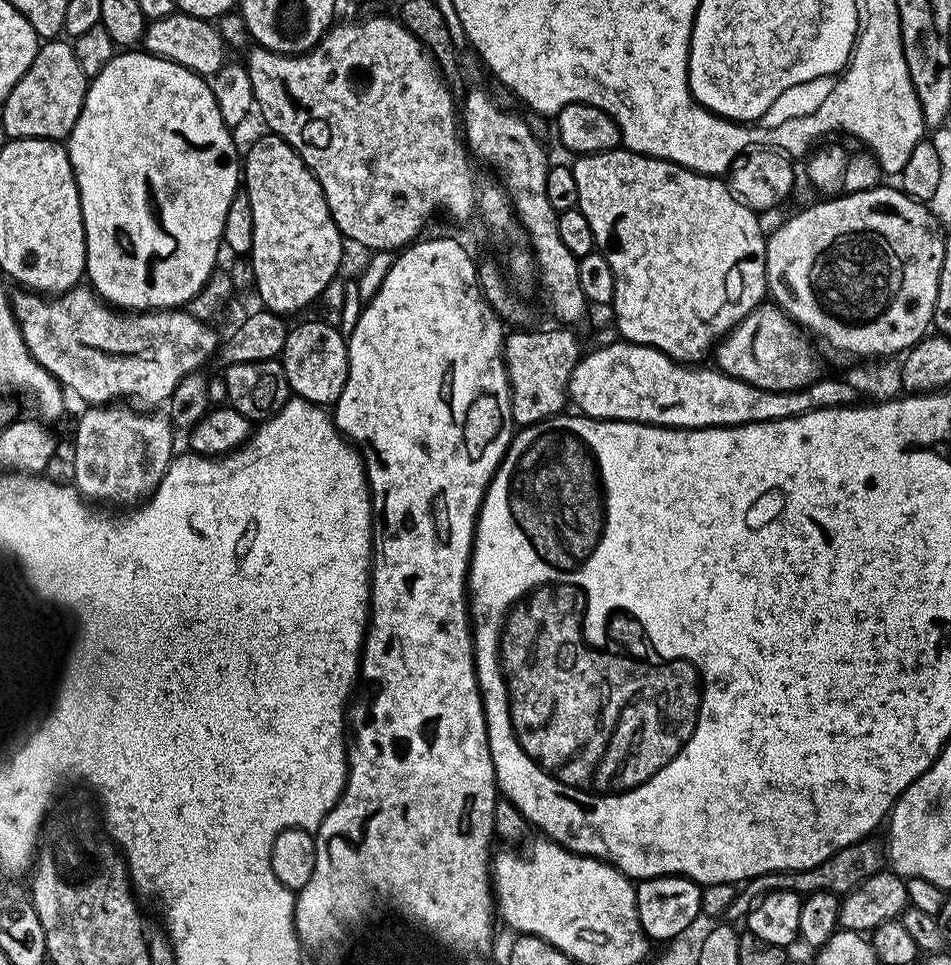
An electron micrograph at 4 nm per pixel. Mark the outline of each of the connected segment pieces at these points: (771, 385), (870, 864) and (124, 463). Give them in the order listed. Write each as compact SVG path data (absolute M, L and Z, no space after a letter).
M765 302L746 314L731 332L720 337L715 349L715 367L728 376L762 390L798 391L821 379L820 360L812 349L813 341L774 302Z
M865 838L857 840L855 844L846 846L830 858L818 862L818 866L813 868L803 868L797 872L767 872L765 876L753 876L737 891L736 897L730 902L723 919L728 922L743 921L750 914L753 906L766 894L777 892L778 890L790 890L796 892L801 898L809 896L812 892L833 892L838 897L845 897L860 884L866 882L868 878L876 872L881 871L886 864L886 852L876 838Z
M113 402L83 409L76 424L76 445L72 448L73 485L81 496L89 501L103 504L134 506L148 499L161 484L165 472L174 459L172 433L174 427L167 415L139 416L137 409L128 402Z

